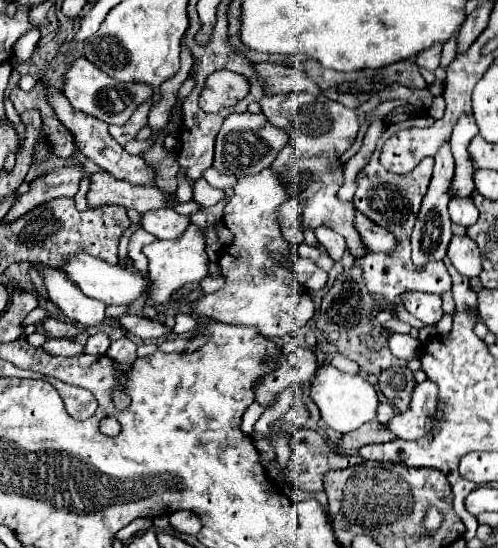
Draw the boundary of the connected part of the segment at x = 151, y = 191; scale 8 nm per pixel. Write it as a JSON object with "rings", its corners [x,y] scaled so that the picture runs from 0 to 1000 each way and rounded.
{"rings":[[[197,312],[185,319],[185,338],[177,349],[181,378],[201,374],[245,374],[253,381],[273,381],[293,389],[321,378],[353,378],[357,363],[311,339],[261,338],[253,330],[229,327],[217,312]]]}

